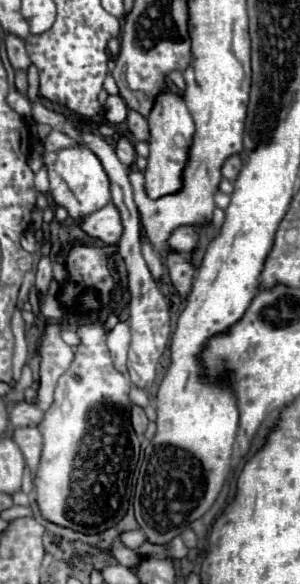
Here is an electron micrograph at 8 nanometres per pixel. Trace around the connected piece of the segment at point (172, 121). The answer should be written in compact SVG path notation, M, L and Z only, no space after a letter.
M170 90L160 92L156 96L148 122L150 122L150 140L148 140L150 156L148 156L148 168L144 172L146 192L150 198L160 198L160 196L178 192L182 186L182 170L188 160L188 148L194 136L194 122L186 108L184 98Z

